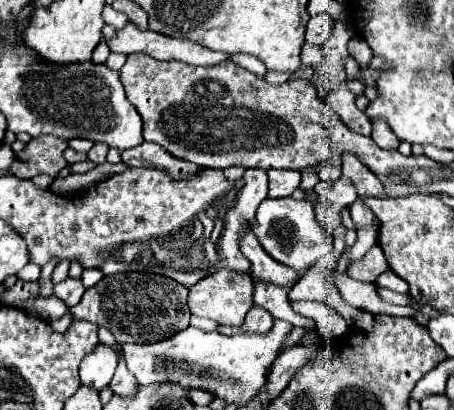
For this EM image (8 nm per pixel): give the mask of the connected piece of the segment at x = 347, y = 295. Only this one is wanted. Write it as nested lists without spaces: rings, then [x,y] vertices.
[[[342,276],[340,292],[350,306],[356,306],[372,314],[392,314],[392,316],[412,316],[412,318],[418,314],[418,310],[412,306],[392,306],[380,300],[380,296],[374,290],[374,284],[364,284],[350,276]]]

